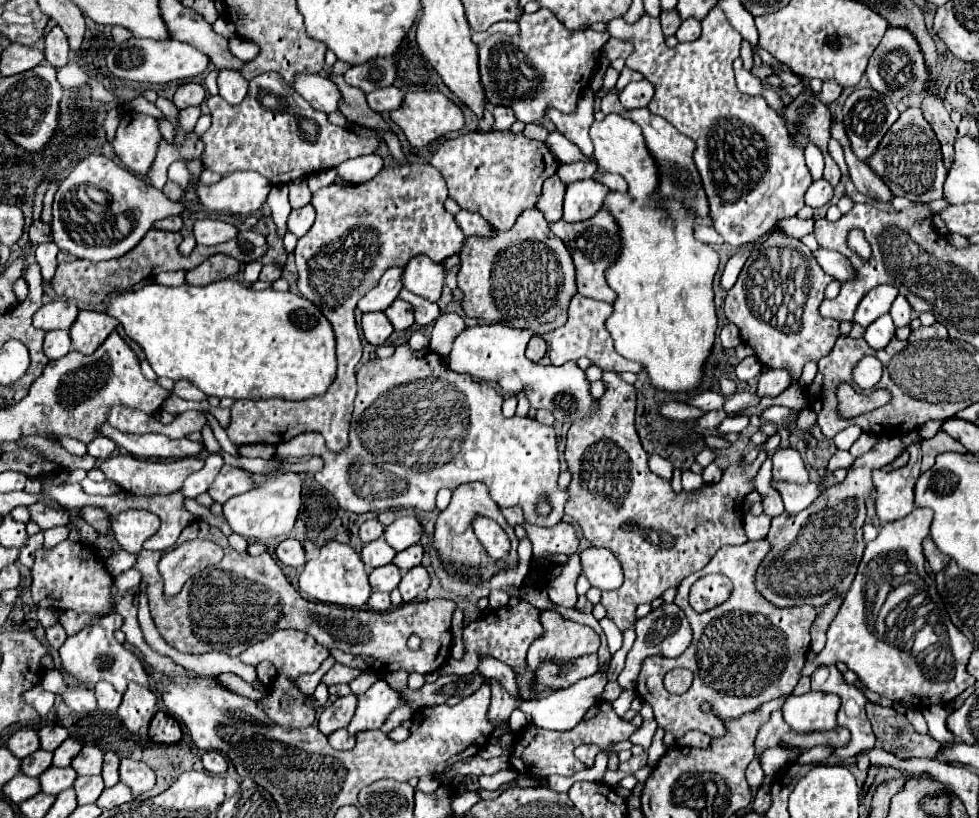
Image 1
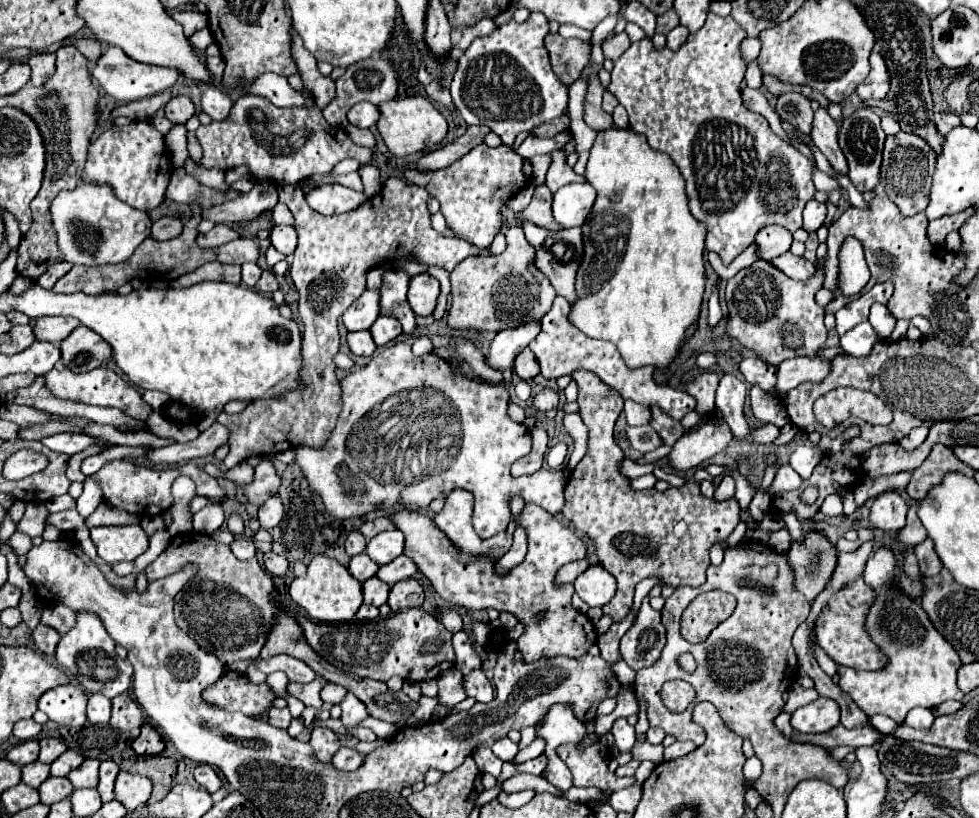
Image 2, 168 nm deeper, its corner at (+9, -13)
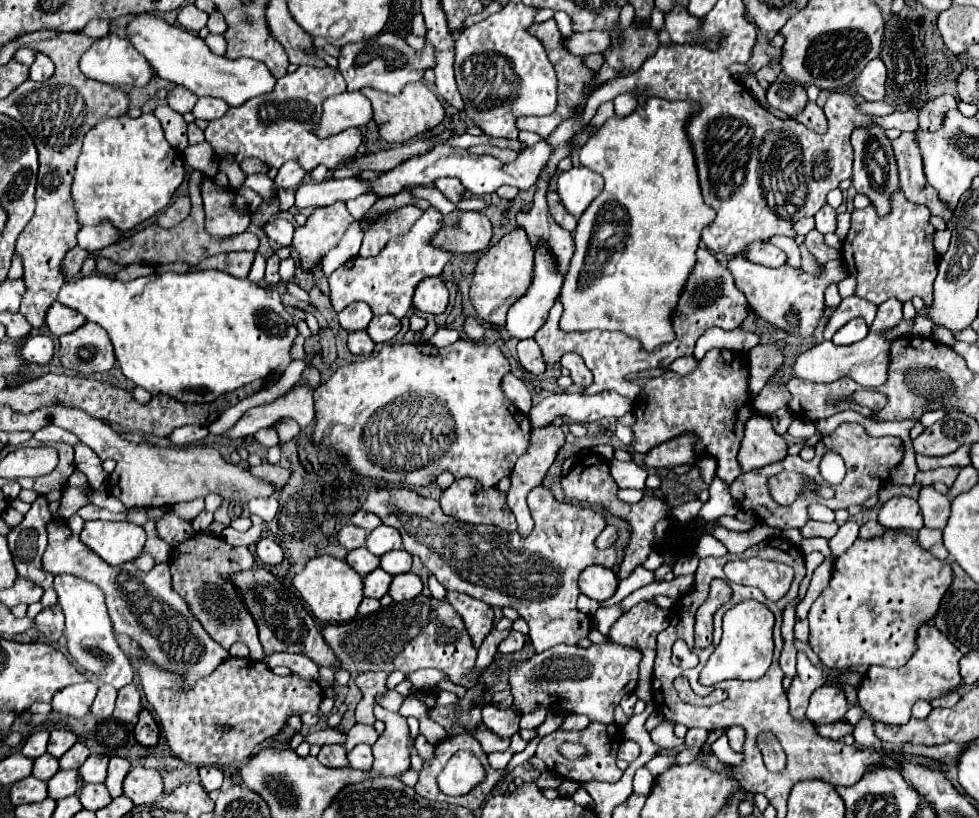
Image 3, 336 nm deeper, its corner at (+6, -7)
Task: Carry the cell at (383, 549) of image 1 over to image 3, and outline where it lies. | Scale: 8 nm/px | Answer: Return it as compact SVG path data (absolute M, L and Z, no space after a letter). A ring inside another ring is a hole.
M359 547L359 549L353 549L347 553L347 563L361 575L369 575L373 569L379 567L379 557L373 555L367 547Z

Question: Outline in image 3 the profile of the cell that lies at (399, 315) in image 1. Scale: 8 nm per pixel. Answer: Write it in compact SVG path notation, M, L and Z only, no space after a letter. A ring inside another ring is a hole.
M377 315L367 325L367 333L375 343L387 343L391 341L401 329L401 323L393 315Z

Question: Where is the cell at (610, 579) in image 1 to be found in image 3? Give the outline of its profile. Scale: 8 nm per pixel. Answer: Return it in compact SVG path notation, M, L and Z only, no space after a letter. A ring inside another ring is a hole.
M591 565L581 573L579 589L583 595L601 603L601 601L607 601L615 595L617 577L615 577L613 569L607 569L603 565Z

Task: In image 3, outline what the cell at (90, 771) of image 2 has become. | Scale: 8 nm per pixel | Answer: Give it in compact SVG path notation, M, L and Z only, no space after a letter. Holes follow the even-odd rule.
M89 755L89 759L81 765L79 773L85 783L103 783L107 777L109 755Z

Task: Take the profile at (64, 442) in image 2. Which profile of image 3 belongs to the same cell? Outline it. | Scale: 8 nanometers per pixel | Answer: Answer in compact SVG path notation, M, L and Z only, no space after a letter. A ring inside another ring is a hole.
M47 425L47 427L39 429L39 431L35 431L33 439L39 441L39 443L53 443L53 441L65 441L69 445L77 443L77 439L73 437L73 433L69 433L69 431L61 429L61 427L53 427L53 425Z

